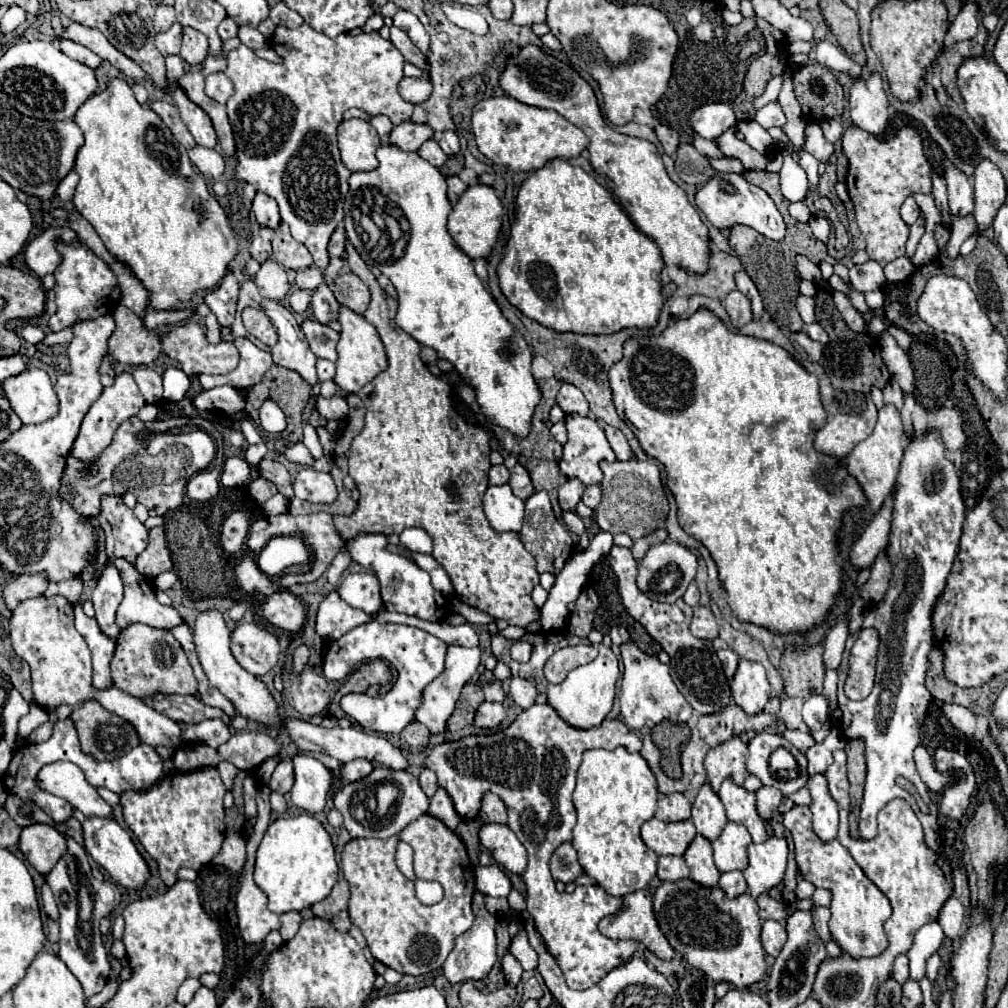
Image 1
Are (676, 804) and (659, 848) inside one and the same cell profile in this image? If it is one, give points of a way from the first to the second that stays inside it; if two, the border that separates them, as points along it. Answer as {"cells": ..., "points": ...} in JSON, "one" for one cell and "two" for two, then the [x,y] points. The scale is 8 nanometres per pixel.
{"cells":"two","points":[[654,816],[657,819],[666,822],[679,822],[691,819]]}

